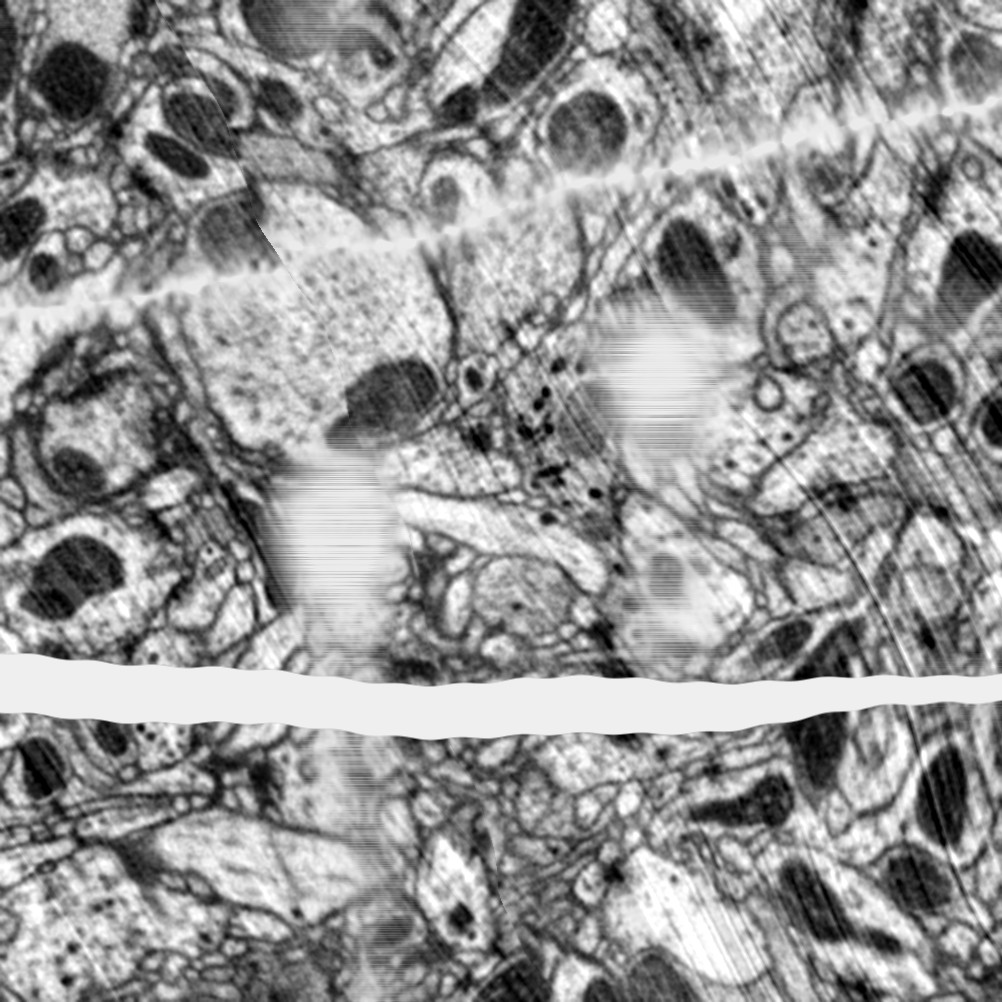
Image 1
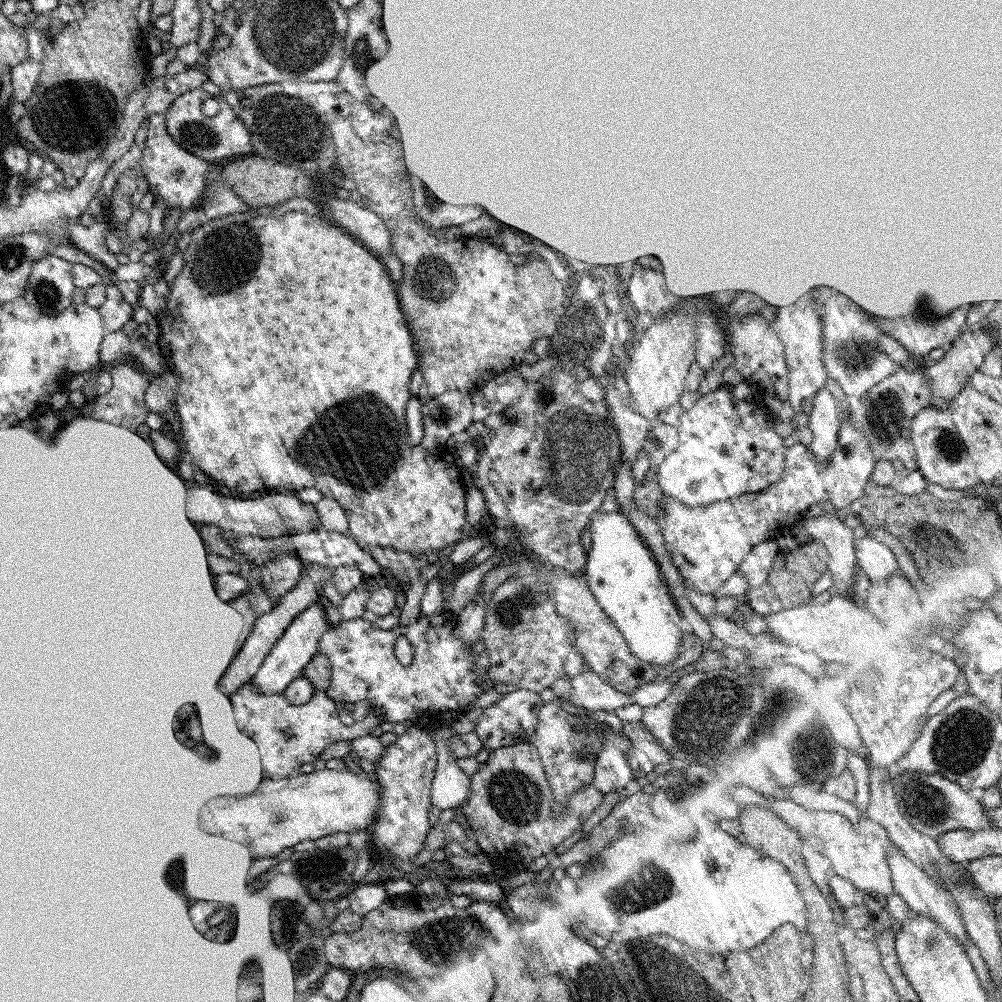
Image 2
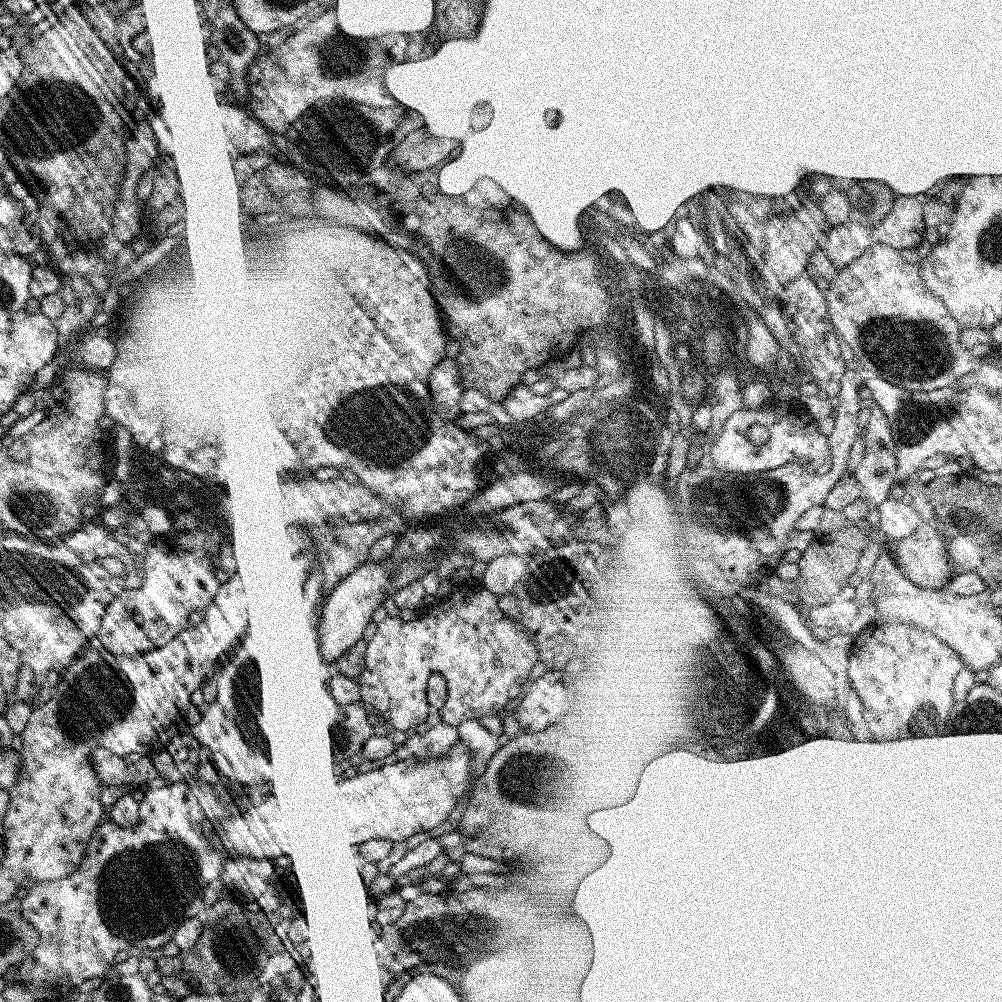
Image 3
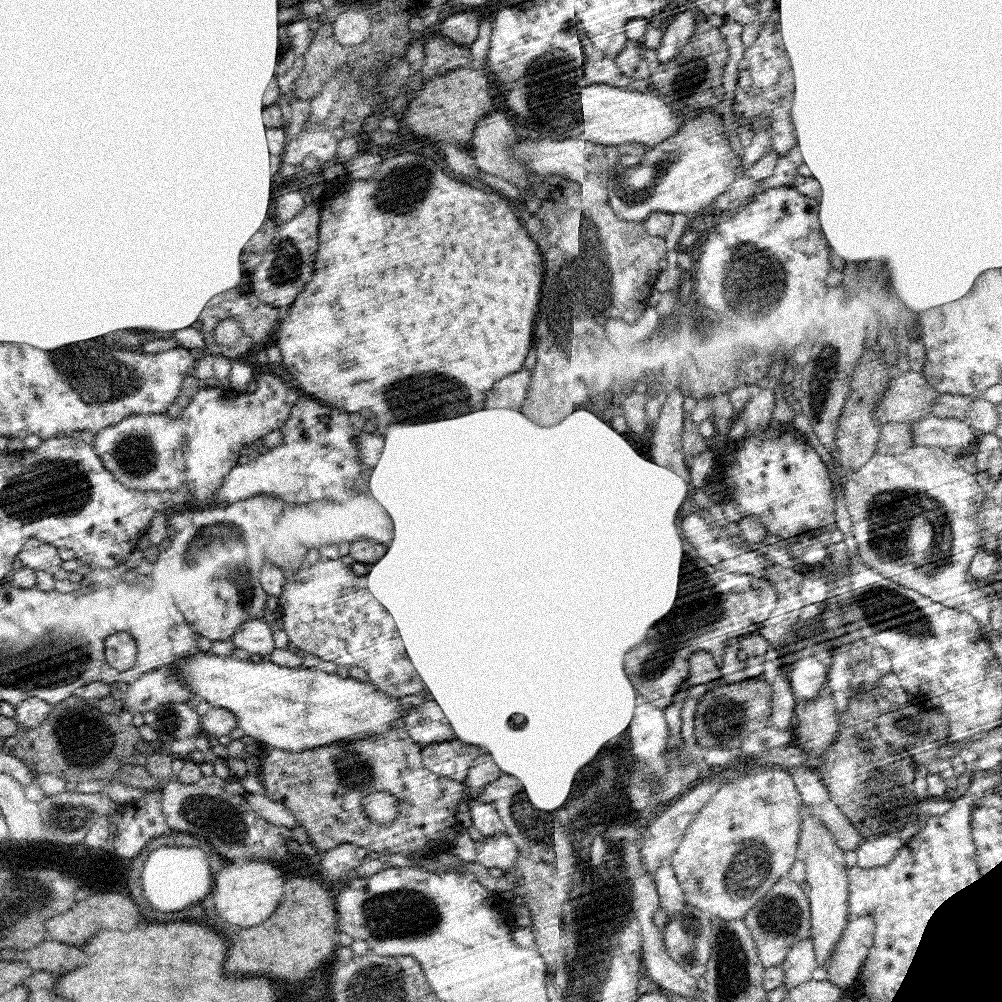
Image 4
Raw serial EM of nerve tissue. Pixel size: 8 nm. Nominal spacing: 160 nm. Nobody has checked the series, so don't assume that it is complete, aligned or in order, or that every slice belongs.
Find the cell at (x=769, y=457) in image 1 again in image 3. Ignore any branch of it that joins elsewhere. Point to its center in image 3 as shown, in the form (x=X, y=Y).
(x=795, y=439)

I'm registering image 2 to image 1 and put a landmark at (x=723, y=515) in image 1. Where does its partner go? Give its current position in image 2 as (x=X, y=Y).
(x=689, y=556)

